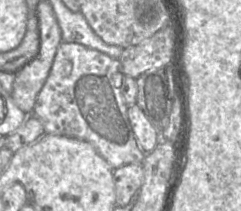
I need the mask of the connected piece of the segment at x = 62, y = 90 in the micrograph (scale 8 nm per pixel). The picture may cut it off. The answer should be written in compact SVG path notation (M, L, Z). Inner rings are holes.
M62 42L37 96L33 115L43 124L45 134L90 143L112 169L142 164L146 153L138 145L128 118L128 106L121 92L123 78L119 59L81 44Z

